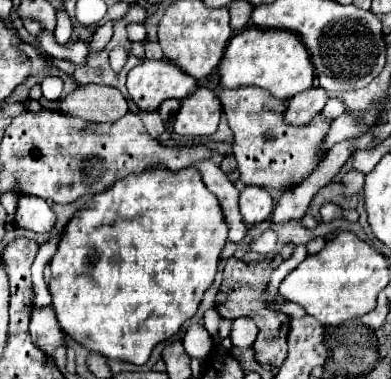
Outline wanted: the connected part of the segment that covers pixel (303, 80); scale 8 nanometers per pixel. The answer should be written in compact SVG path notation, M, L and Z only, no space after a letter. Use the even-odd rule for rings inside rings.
M247 27L241 33L235 33L219 65L219 85L223 89L239 89L253 85L269 91L281 101L287 101L297 93L309 89L313 85L313 79L315 71L309 59L309 51L295 33L285 29Z

